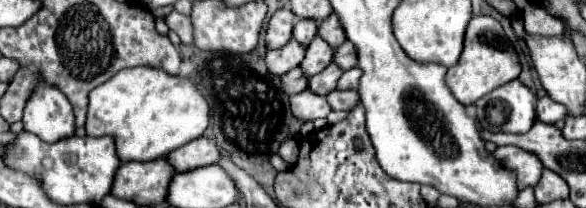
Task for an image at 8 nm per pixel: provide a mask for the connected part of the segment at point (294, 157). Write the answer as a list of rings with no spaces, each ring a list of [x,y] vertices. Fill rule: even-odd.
[[[290,139],[290,141],[284,141],[282,145],[280,145],[280,157],[284,159],[284,161],[288,161],[290,165],[294,165],[296,161],[298,161],[298,143],[294,141],[294,139]]]

